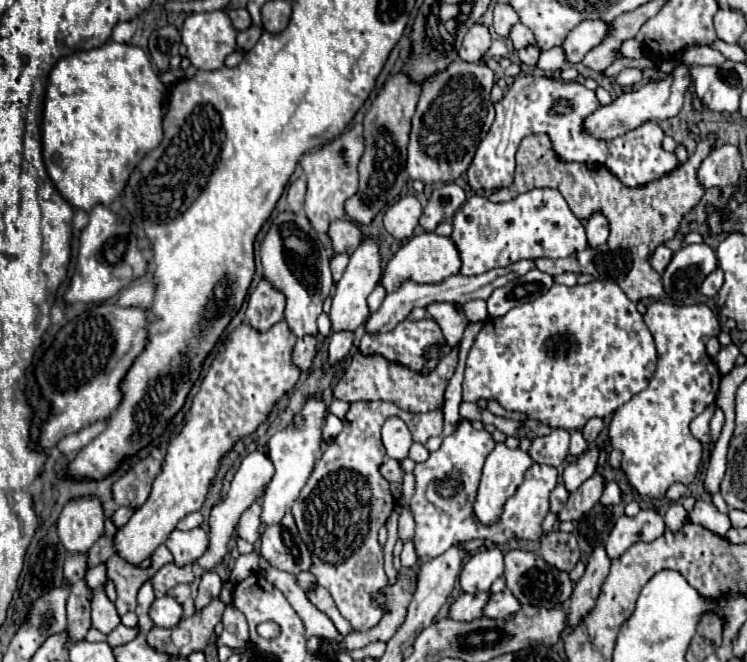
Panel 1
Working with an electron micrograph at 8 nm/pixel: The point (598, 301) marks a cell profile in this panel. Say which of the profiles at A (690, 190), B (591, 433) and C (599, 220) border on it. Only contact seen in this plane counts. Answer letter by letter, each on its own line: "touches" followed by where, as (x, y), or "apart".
A: touches (619, 288)
B: touches (591, 418)
C: apart

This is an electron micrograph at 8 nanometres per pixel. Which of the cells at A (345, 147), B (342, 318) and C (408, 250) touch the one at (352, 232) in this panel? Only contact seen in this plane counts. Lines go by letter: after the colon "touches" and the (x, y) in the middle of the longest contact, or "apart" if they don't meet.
A: touches (331, 221)
B: touches (355, 249)
C: apart

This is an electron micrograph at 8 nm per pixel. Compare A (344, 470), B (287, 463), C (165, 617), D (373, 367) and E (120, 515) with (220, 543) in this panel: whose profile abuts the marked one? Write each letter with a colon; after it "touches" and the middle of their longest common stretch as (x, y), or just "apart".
A: apart
B: touches (270, 478)
C: apart
D: apart
E: apart

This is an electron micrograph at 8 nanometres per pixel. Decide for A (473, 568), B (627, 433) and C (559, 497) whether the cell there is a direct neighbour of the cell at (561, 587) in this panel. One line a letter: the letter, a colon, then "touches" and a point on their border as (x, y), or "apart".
A: touches (504, 564)
B: apart
C: apart

